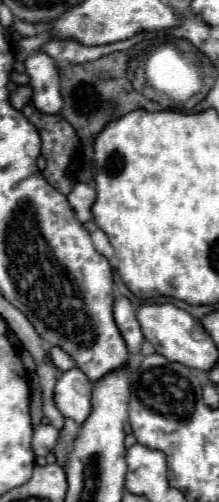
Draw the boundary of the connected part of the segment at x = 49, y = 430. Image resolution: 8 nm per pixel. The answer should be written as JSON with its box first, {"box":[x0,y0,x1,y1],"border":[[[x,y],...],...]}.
{"box":[32,425,58,455],"border":[[[38,425],[34,429],[34,439],[32,439],[32,449],[34,455],[48,455],[58,441],[58,429],[54,429],[52,425]]]}

